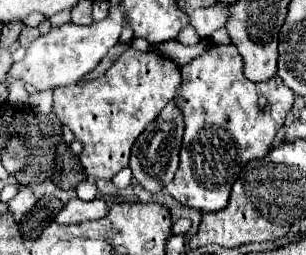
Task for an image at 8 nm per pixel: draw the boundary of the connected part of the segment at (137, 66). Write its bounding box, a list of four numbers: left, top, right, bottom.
[53,48,181,180]

